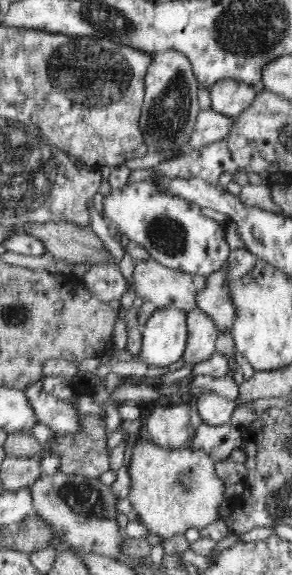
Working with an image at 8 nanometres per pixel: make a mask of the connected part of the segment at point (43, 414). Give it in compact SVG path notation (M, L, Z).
M42 378L30 383L24 391L28 403L35 410L37 420L60 433L77 429L75 412L60 398L47 394L42 388Z

